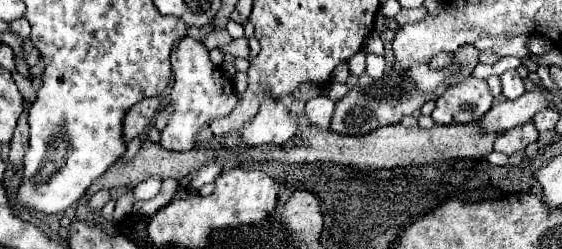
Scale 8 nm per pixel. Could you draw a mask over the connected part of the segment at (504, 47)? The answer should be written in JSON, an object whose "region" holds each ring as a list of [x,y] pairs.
{"region":[[[485,36],[485,38],[479,38],[475,42],[475,46],[479,50],[495,52],[499,58],[503,58],[503,56],[525,58],[525,56],[529,56],[529,50],[525,46],[527,38],[529,36],[513,36],[513,38],[491,38],[491,36]]]}

